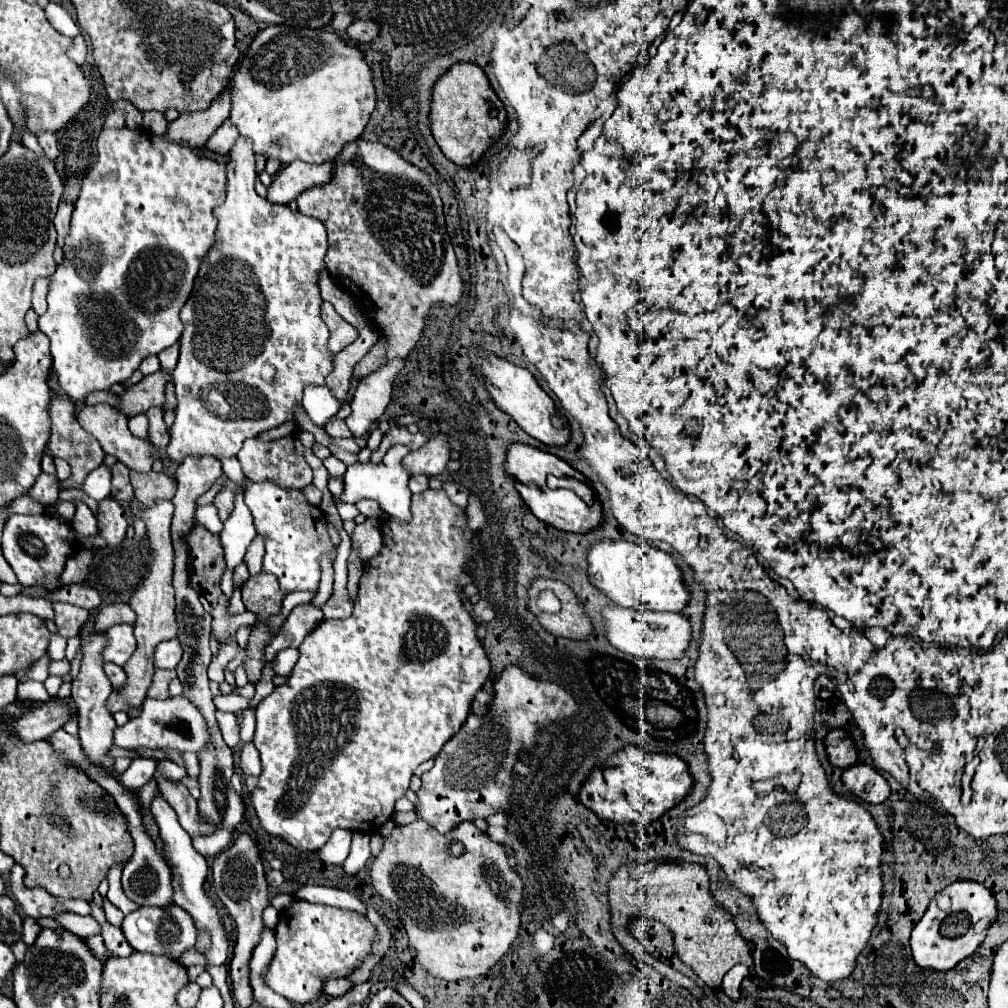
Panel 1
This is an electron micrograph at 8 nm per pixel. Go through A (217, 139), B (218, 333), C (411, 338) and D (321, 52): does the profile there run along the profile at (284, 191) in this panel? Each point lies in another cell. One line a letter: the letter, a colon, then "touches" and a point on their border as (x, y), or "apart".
A: apart
B: touches (275, 202)
C: touches (318, 185)
D: touches (307, 162)

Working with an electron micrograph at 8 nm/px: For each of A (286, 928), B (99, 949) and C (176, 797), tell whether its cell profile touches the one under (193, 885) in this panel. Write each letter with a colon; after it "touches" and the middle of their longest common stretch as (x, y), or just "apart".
A: apart
B: apart
C: touches (175, 815)

